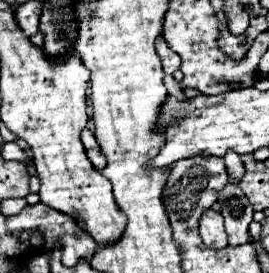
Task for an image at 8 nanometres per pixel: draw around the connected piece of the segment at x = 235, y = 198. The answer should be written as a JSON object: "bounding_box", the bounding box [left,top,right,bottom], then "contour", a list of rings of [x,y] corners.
{"bounding_box":[219,184,253,246],"contour":[[[227,184],[219,194],[221,216],[229,234],[229,246],[241,246],[249,240],[249,224],[253,222],[253,208],[239,186]]]}

